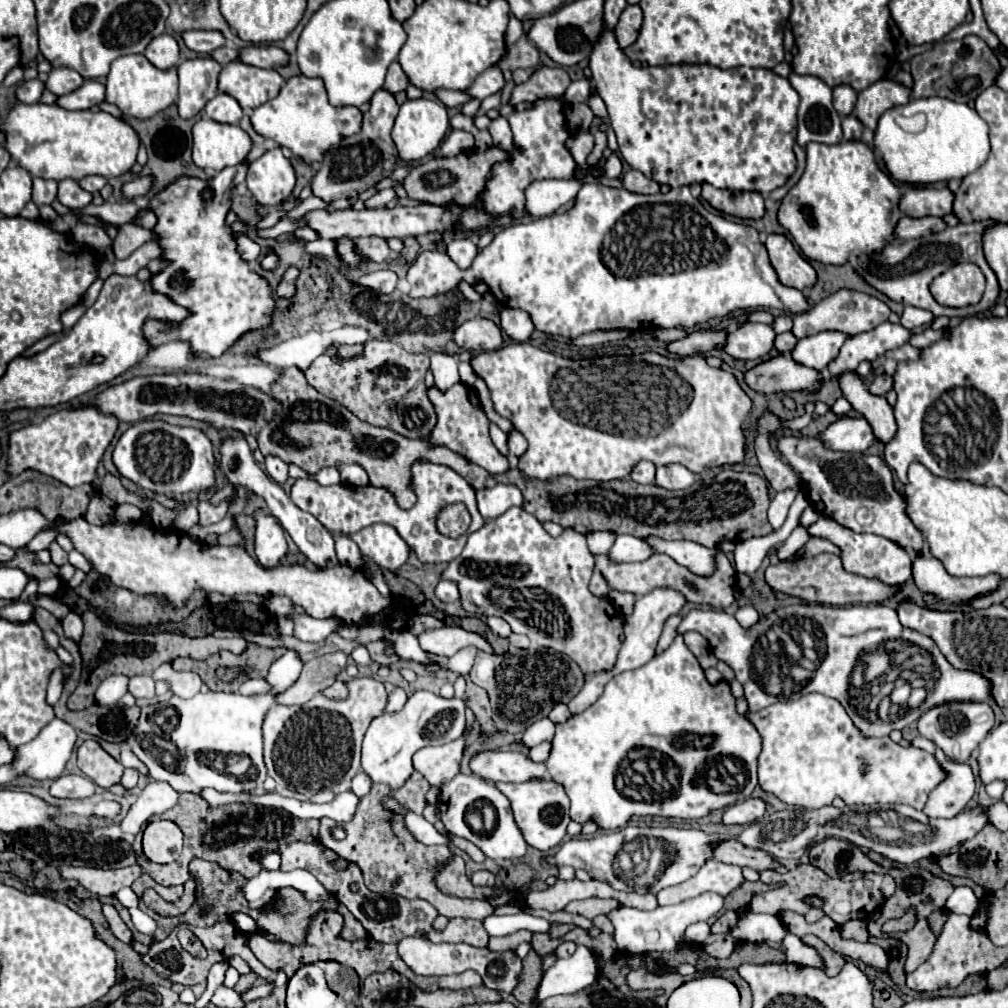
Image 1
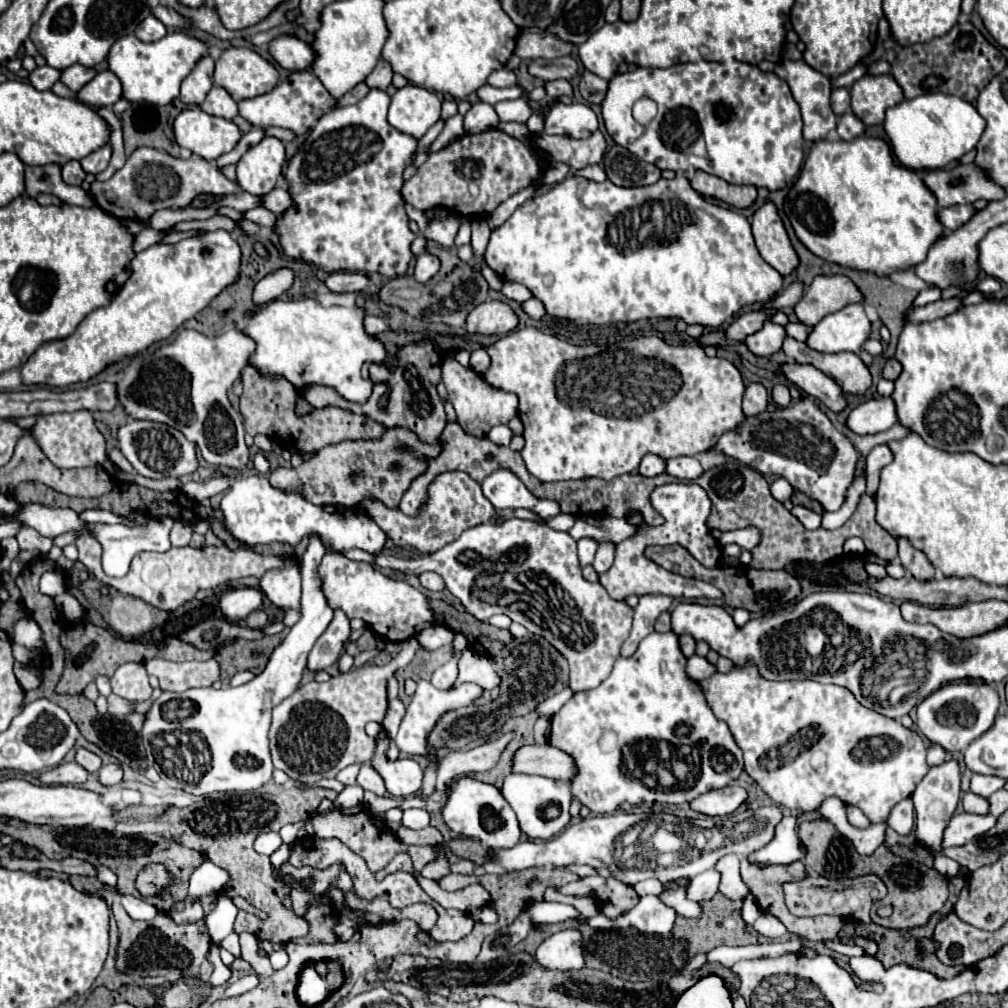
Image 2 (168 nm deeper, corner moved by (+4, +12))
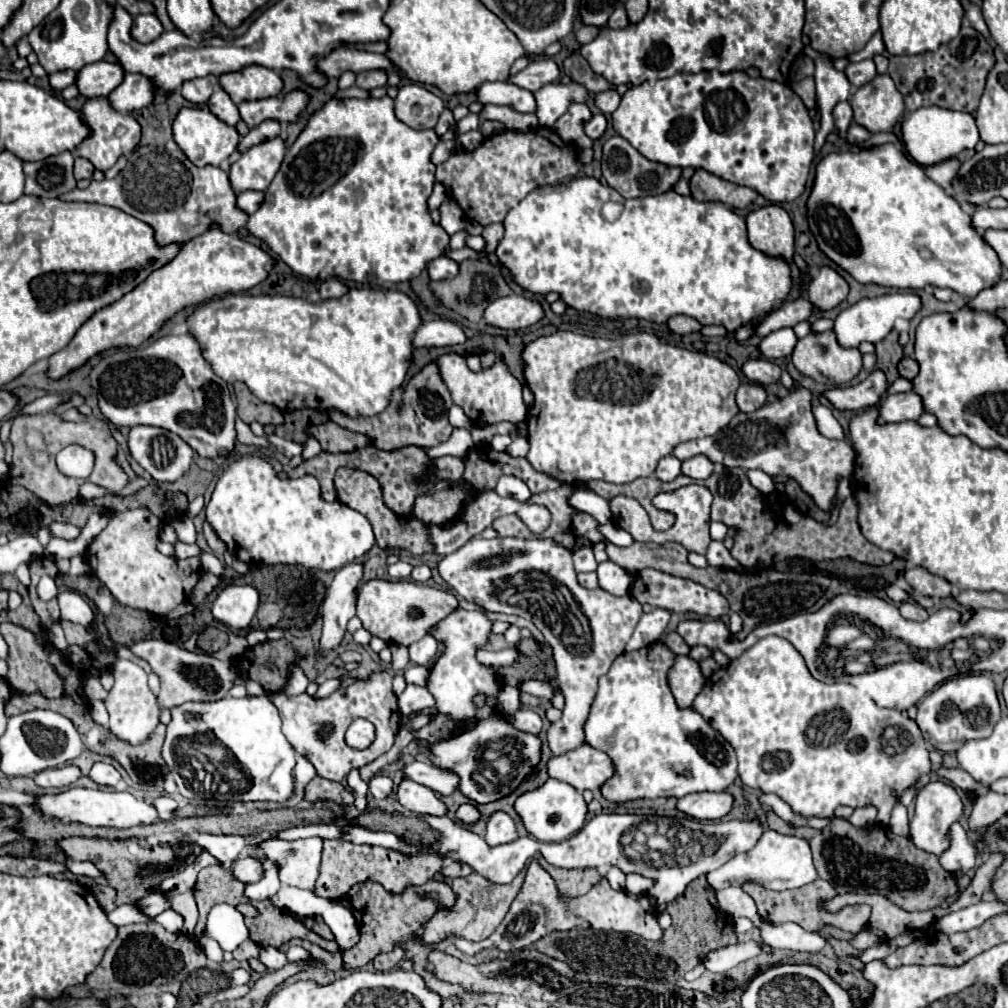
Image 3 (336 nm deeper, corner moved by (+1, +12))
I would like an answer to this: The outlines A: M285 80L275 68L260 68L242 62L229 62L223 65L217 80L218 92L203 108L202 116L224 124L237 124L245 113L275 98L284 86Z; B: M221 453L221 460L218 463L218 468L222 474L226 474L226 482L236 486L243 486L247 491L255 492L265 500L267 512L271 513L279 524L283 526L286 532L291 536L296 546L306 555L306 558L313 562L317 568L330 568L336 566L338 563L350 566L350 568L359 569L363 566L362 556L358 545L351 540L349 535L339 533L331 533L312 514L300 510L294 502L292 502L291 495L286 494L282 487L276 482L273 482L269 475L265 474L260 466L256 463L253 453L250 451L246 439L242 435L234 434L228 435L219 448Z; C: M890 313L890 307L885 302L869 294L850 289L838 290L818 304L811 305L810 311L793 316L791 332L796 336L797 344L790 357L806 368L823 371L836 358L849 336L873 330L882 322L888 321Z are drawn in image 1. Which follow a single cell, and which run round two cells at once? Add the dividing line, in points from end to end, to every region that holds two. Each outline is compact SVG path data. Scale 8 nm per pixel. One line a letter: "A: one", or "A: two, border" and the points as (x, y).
A: two, border (218, 91), (229, 93), (244, 113)
B: two, border (334, 534), (332, 539), (339, 562)
C: two, border (849, 335), (841, 331), (828, 330), (819, 331), (797, 340)

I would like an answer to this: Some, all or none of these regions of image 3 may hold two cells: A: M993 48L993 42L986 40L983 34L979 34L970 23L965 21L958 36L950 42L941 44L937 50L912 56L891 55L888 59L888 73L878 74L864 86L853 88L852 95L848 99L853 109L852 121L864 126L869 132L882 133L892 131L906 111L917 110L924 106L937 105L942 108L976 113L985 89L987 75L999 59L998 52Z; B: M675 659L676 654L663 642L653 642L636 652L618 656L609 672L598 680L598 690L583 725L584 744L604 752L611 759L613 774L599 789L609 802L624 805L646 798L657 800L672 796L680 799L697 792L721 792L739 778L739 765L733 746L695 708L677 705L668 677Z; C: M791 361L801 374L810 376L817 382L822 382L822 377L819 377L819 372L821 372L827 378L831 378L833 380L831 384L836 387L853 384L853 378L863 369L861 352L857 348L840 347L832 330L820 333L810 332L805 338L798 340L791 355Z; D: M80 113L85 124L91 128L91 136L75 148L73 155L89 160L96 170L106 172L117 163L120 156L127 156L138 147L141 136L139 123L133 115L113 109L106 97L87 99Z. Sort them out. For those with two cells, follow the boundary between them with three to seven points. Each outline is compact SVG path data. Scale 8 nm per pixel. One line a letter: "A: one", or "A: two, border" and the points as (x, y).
A: two, border (888, 72), (896, 89), (903, 98), (906, 110)
B: one
C: one
D: one

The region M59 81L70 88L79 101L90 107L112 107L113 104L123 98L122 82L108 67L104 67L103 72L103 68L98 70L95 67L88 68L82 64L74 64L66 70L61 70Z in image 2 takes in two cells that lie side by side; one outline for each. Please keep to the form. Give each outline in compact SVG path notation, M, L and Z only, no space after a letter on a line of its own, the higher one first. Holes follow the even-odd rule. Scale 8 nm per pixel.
M74 64L66 70L61 70L61 81L65 86L72 90L72 93L76 95L85 84L88 84L90 80L93 80L95 76L99 73L98 68L88 68L87 66L82 66L82 64Z
M108 67L99 73L88 84L85 84L75 97L90 107L112 107L123 98L122 82Z

